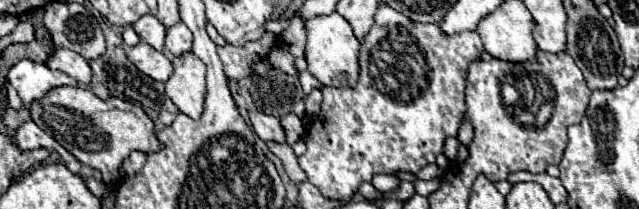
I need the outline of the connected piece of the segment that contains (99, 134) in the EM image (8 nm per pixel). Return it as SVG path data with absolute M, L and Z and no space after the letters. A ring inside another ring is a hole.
M58 86L38 102L30 102L26 108L30 110L30 118L42 126L46 134L56 138L56 142L64 146L76 160L80 160L84 166L100 170L106 186L116 184L118 170L130 152L142 150L148 154L160 148L160 142L154 134L154 122L138 104L120 98L100 100L92 90L82 86Z

